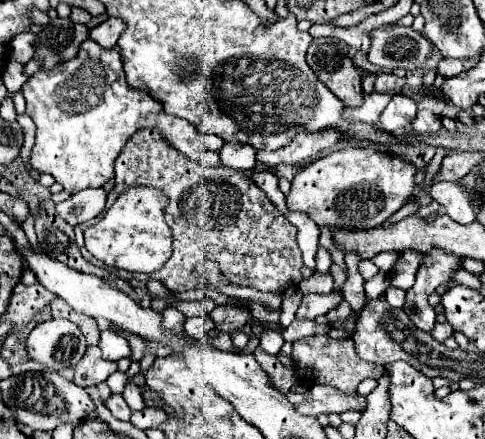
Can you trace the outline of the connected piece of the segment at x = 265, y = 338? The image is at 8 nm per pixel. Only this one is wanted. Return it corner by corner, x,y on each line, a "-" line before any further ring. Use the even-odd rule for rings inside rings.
265,329
260,336
260,347
270,355
277,355
284,344
284,339
277,331

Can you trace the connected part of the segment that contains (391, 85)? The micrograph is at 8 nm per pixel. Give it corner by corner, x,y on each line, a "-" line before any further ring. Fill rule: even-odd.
382,72
382,74
378,74
374,90
376,92
402,92
404,84
406,84
404,78
396,78
394,74
384,74

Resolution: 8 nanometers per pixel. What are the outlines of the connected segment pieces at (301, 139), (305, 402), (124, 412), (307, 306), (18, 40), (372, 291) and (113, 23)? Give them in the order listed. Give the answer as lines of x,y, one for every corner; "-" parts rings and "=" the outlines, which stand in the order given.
336,128
318,132
318,134
302,132
288,146
276,152
258,152
258,162
264,162
268,166
278,166
278,164
296,166
296,164
302,164
304,160
314,158
324,148
332,148
334,142
338,140
340,140
340,134
=
312,386
308,392
284,392
284,396
292,402
294,410
304,416
320,416
320,414
340,414
344,410
364,410
364,396
348,396
332,386
=
112,394
108,400
106,400
106,408
114,414
114,418
118,420
130,420
132,416
132,410
130,406
124,402
122,394
=
304,294
297,310
296,319
314,320
317,316
325,315
328,310
336,308
342,298
334,294
=
30,32
18,34
10,42
10,62
28,62
28,60
32,60
34,42
36,42
36,34
30,34
=
380,270
372,280
364,284
366,298
380,298
388,288
390,288
390,272
384,270
=
108,18
94,30
90,30
90,38
100,42
100,46
116,46
120,32
124,32
124,20
122,18

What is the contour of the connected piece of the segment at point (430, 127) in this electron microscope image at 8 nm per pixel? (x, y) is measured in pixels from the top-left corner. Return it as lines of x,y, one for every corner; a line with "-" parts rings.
420,110
416,118
412,120
412,128
416,132
438,132
440,128
440,116
432,114
430,110

